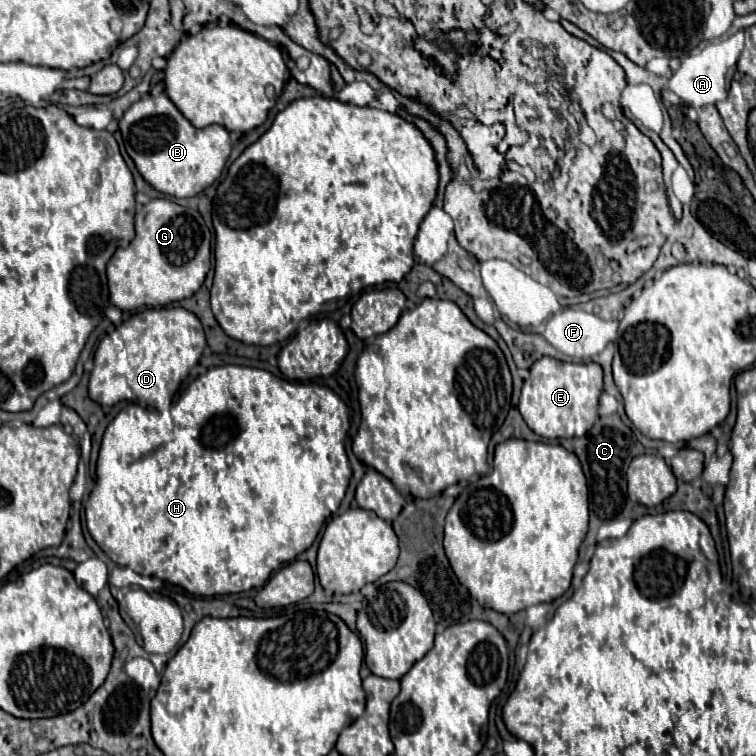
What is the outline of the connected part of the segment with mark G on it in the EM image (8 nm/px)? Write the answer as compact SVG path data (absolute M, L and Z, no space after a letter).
M153 199L135 215L135 237L127 249L119 249L107 263L109 297L121 311L135 311L139 307L163 307L185 297L191 297L205 281L211 257L211 233L199 211L181 207L171 199Z

